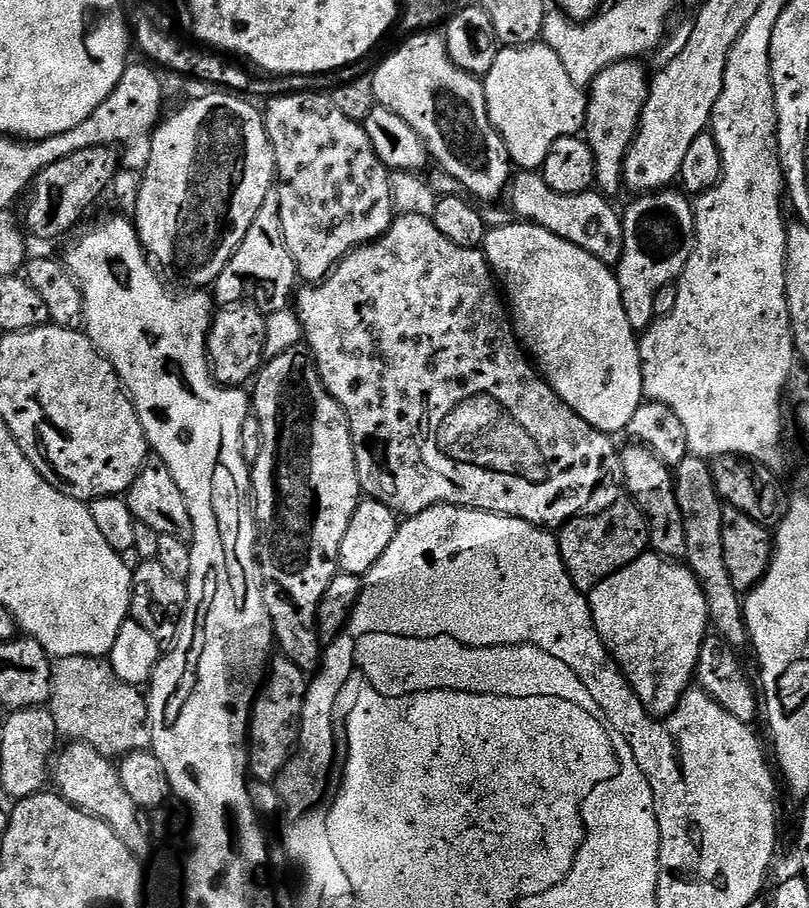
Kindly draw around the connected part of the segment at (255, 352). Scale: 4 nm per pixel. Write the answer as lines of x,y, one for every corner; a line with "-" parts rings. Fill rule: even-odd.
247,302
225,307
213,315
208,331
208,363
217,384
238,388
247,385
247,380
249,383
259,373
265,359
267,320
265,313

